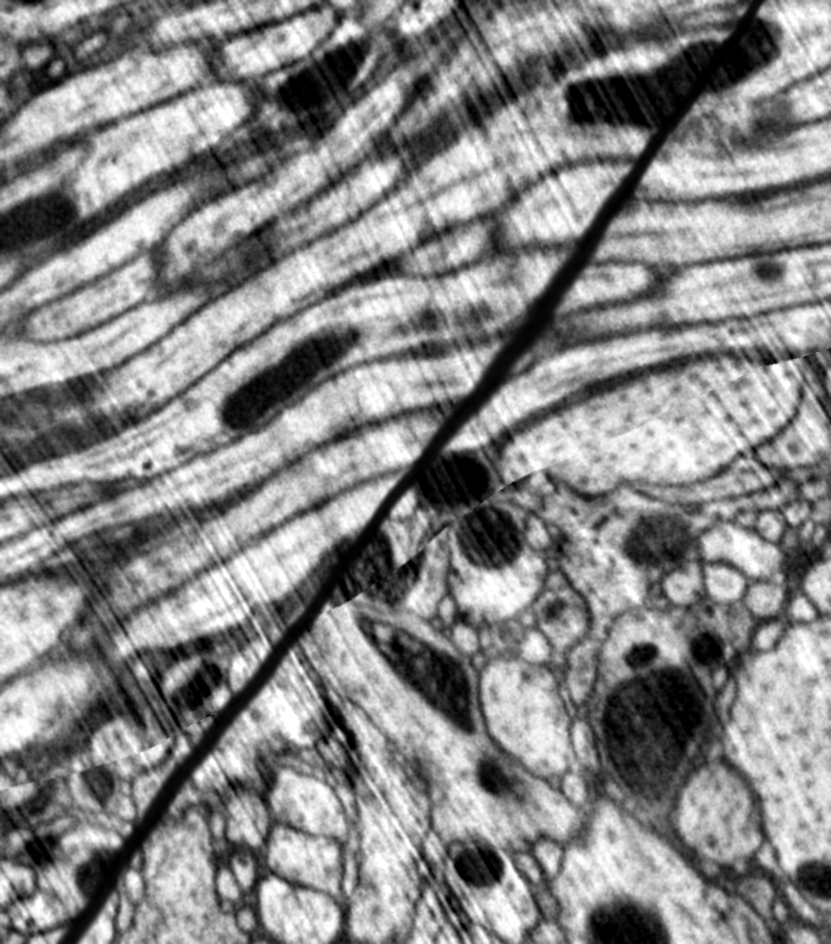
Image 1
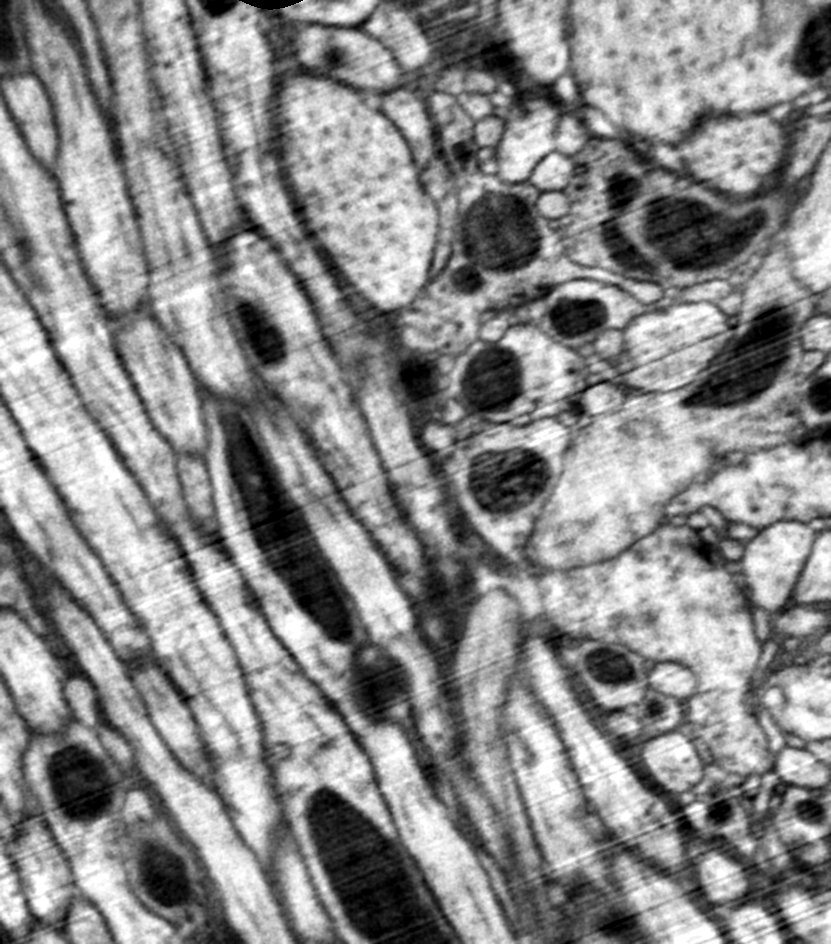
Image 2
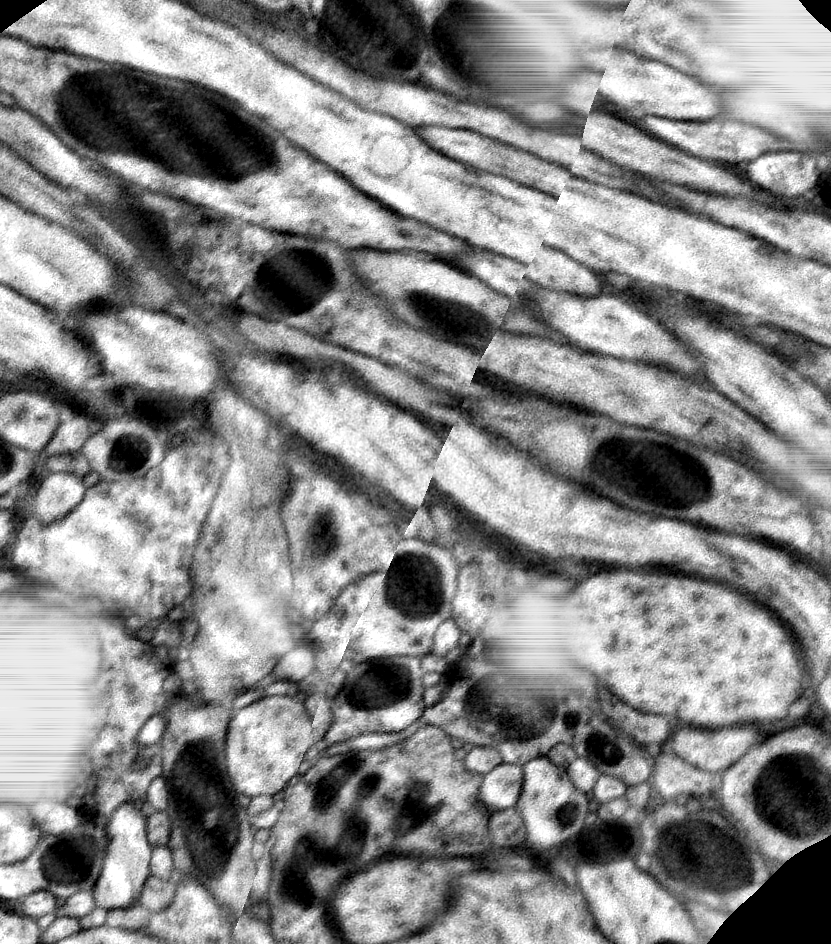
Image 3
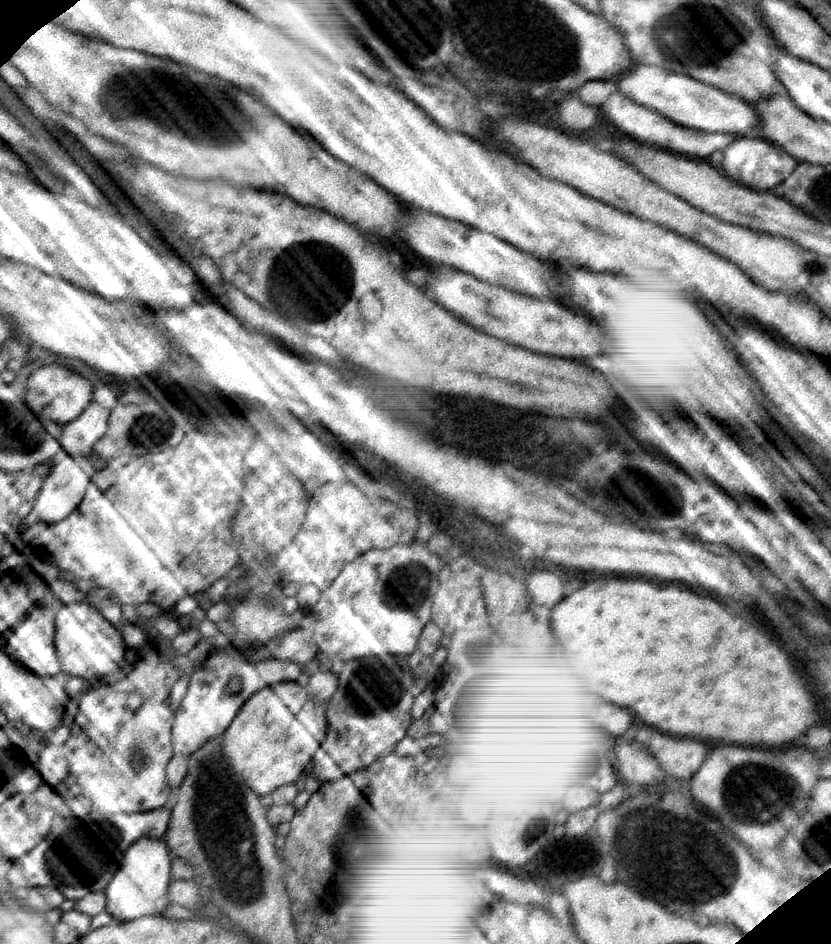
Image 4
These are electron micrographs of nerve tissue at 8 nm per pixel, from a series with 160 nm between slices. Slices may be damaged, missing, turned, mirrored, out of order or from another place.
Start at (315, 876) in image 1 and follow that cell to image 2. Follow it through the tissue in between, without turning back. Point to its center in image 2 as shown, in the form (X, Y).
(827, 571)

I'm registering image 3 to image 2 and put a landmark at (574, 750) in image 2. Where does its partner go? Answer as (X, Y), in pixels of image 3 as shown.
(97, 371)

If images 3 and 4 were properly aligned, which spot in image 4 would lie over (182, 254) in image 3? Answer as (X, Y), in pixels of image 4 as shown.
(199, 240)

